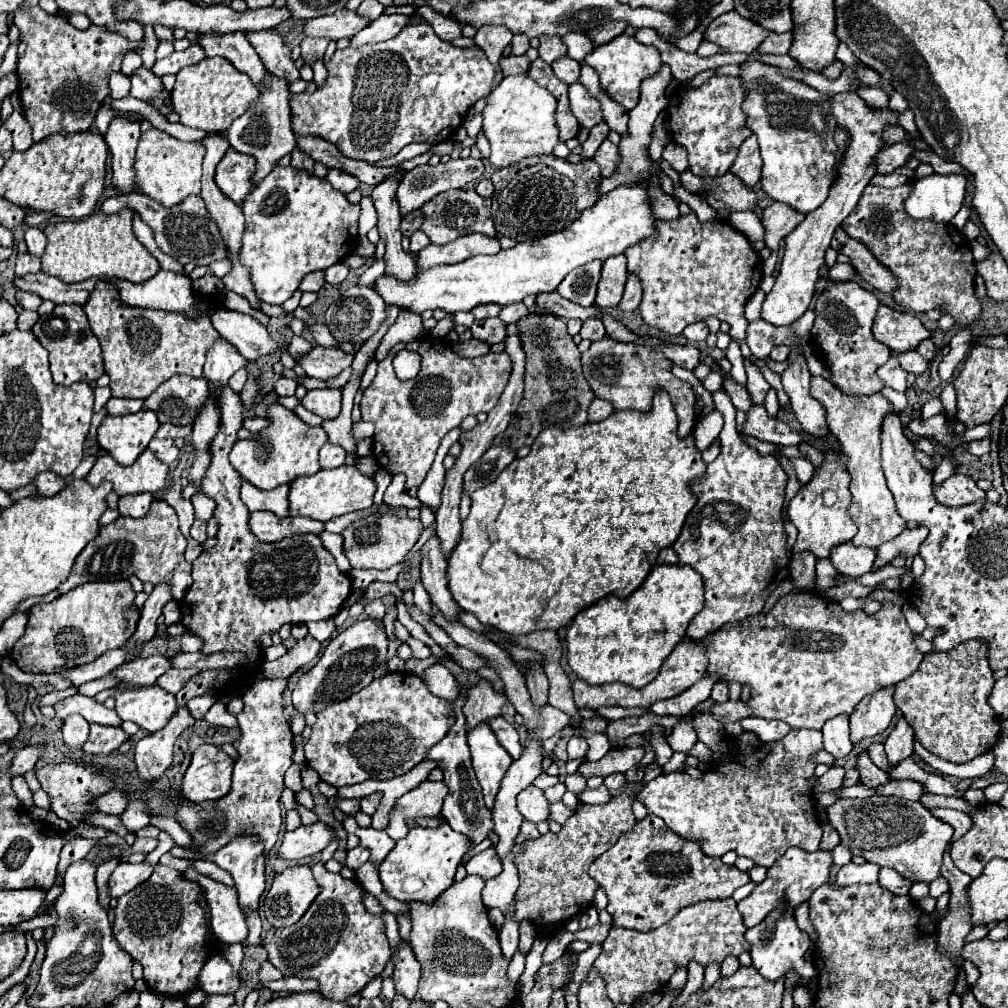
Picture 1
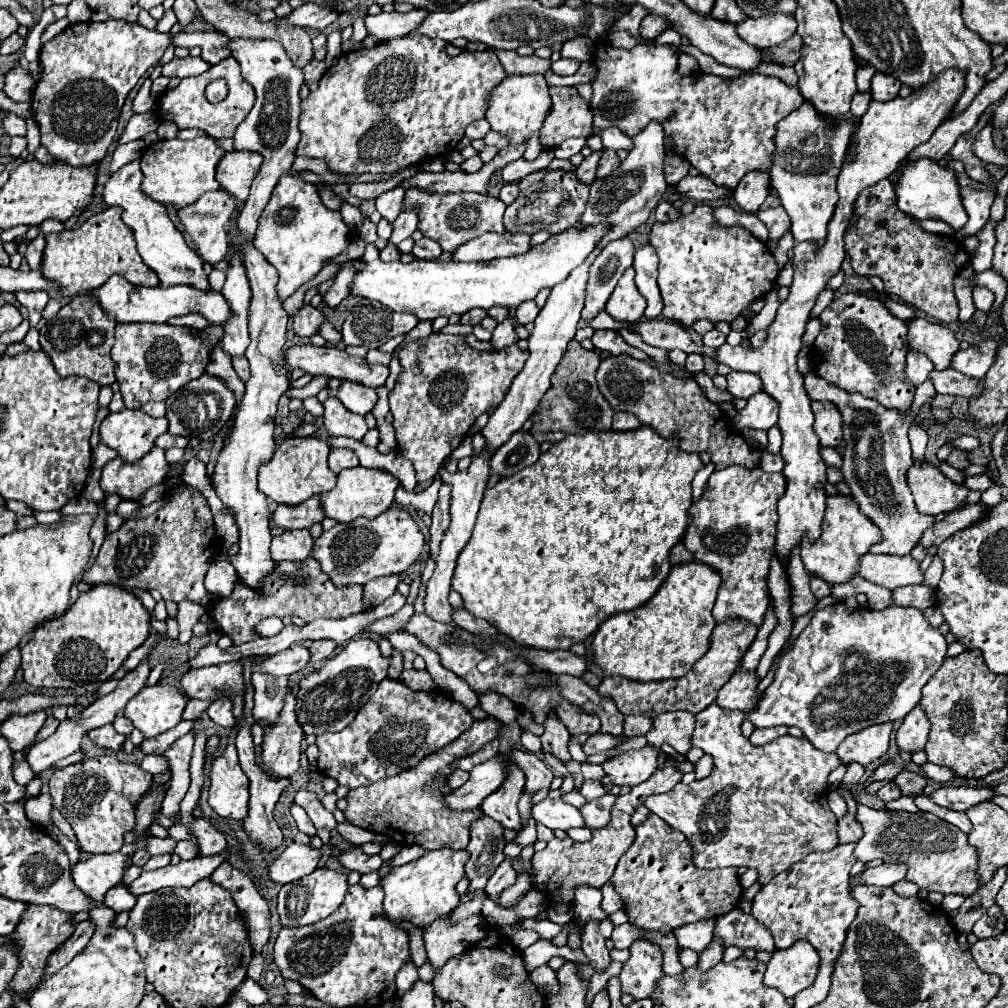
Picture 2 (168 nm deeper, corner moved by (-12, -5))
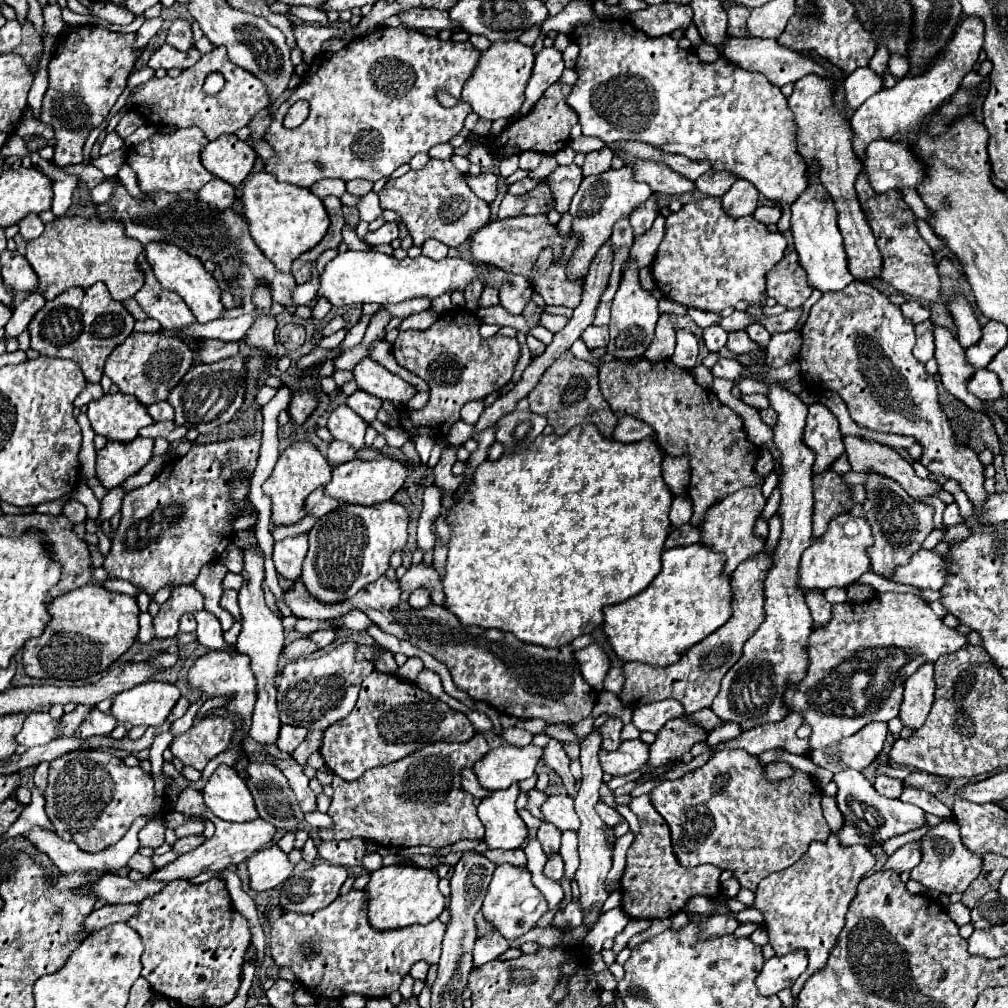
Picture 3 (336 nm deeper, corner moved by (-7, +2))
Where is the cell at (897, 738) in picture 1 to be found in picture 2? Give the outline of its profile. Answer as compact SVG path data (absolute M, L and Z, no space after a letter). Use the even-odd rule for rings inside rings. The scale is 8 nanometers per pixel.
M917 705L913 711L909 711L909 715L903 719L897 731L897 747L907 753L923 751L927 735L929 735L929 719L923 713L923 709Z

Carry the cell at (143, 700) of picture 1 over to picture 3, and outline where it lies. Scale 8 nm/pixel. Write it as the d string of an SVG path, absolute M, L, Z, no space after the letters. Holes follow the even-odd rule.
M152 680L146 684L138 684L126 692L120 692L112 702L110 714L118 722L130 722L132 726L162 726L174 704L178 702L178 698L180 698L180 690L174 684Z

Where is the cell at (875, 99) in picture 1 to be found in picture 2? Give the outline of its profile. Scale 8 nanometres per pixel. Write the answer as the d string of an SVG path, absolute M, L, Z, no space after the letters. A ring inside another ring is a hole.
M875 73L871 81L871 97L873 101L891 101L899 95L901 83L899 79L891 79L891 75L879 75Z

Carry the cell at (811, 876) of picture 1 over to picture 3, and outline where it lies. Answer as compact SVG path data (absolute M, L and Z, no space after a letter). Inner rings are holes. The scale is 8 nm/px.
M832 834L826 842L810 844L808 852L790 868L774 872L760 882L754 908L764 914L770 946L774 948L776 956L786 956L794 950L808 952L806 974L802 974L792 986L794 996L798 996L804 982L814 972L824 968L830 950L834 948L838 934L844 928L844 916L856 896L856 886L874 868L874 864L876 858L866 846L842 848Z

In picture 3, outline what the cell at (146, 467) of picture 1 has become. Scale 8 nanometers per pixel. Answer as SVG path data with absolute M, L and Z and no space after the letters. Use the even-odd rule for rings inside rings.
M136 436L130 442L108 442L96 452L96 476L104 488L120 486L128 476L138 472L152 456L152 438Z

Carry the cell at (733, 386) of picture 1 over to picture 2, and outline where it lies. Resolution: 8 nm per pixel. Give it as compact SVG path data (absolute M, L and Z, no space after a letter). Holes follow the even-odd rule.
M731 371L727 375L727 381L729 381L727 391L733 395L733 399L749 399L751 395L763 389L759 375L747 371Z

